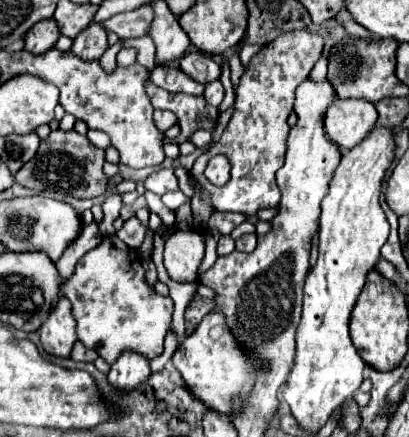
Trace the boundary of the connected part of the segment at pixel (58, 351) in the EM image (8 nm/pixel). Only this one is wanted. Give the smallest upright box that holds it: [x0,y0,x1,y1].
[38,296,76,358]

